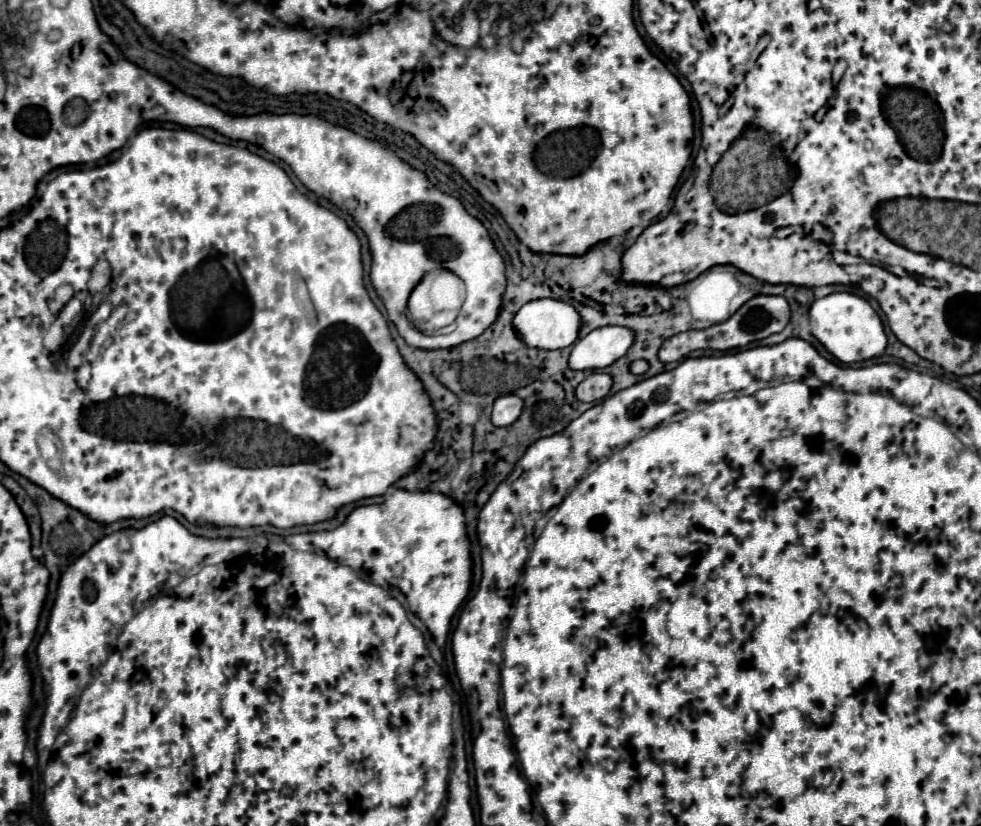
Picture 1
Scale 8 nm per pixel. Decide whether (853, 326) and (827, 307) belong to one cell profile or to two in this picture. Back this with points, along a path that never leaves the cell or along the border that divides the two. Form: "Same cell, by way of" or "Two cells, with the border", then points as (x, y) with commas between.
Same cell, by way of (843, 314)

